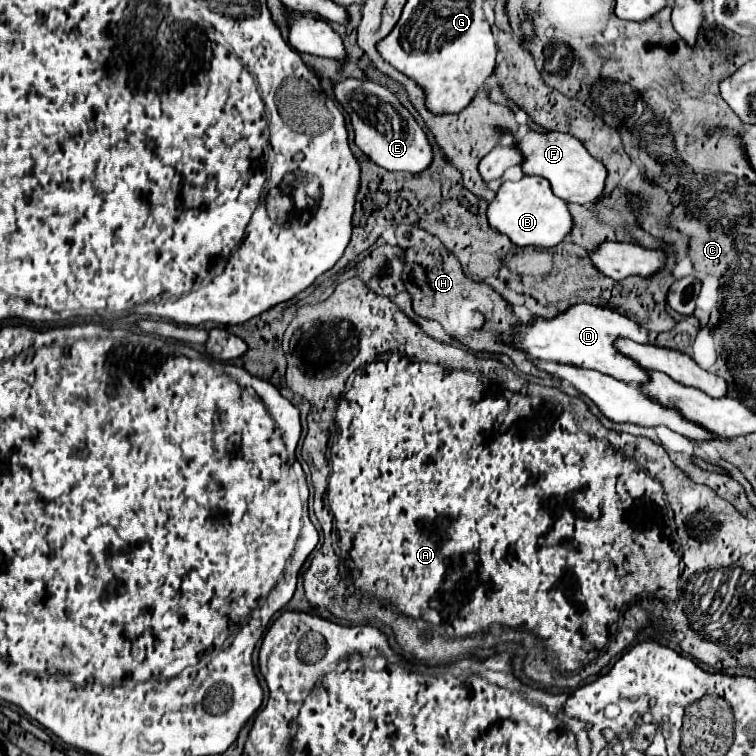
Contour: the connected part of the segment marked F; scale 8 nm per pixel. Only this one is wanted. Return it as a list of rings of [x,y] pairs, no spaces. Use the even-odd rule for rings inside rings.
[[[528,132],[524,138],[518,140],[518,148],[524,154],[524,174],[536,174],[550,182],[552,192],[570,204],[580,204],[586,208],[594,208],[604,198],[604,184],[606,184],[606,166],[598,162],[578,138],[564,134],[564,132]]]

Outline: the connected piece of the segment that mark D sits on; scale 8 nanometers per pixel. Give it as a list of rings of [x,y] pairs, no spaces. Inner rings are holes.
[[[576,304],[552,320],[536,318],[532,324],[518,326],[514,332],[510,332],[508,342],[512,346],[528,352],[536,360],[572,364],[578,368],[590,368],[590,370],[608,374],[612,378],[618,378],[622,382],[634,382],[638,386],[646,386],[646,382],[650,382],[648,372],[638,362],[634,362],[632,358],[628,358],[616,350],[614,342],[618,338],[628,338],[638,344],[650,344],[648,330],[642,328],[638,322],[630,320],[628,316],[624,316],[616,310],[610,310],[610,308],[600,308],[600,306],[592,306],[592,304]]]

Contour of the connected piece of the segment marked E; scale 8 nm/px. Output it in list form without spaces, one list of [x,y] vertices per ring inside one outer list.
[[[348,78],[334,84],[336,100],[352,116],[356,130],[356,146],[378,166],[386,170],[404,170],[410,174],[420,174],[432,164],[432,146],[426,132],[416,122],[416,118],[400,104],[400,100],[384,86],[376,82],[362,82]]]

